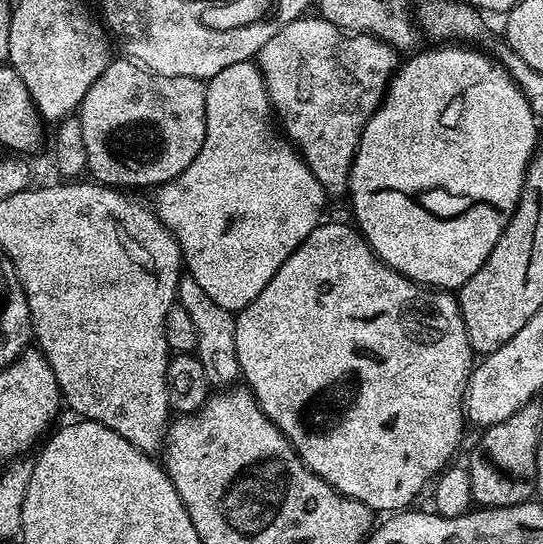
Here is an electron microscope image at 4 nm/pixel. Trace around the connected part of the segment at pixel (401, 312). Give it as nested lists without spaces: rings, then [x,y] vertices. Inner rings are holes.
[[[352,223],[318,224],[315,230],[311,230],[311,234],[307,234],[295,254],[291,254],[291,258],[287,258],[287,262],[275,270],[275,278],[263,286],[260,294],[243,311],[236,313],[235,354],[241,367],[240,375],[243,380],[245,376],[244,383],[256,398],[258,406],[293,444],[301,461],[339,494],[363,502],[377,514],[392,514],[408,509],[412,505],[409,503],[425,487],[426,491],[434,477],[452,461],[449,459],[456,454],[461,444],[461,435],[467,429],[465,388],[475,364],[475,353],[465,333],[456,295],[449,290],[434,290],[416,284],[414,280],[408,280],[406,276],[391,270],[391,266],[387,266],[371,250],[371,246]]]

